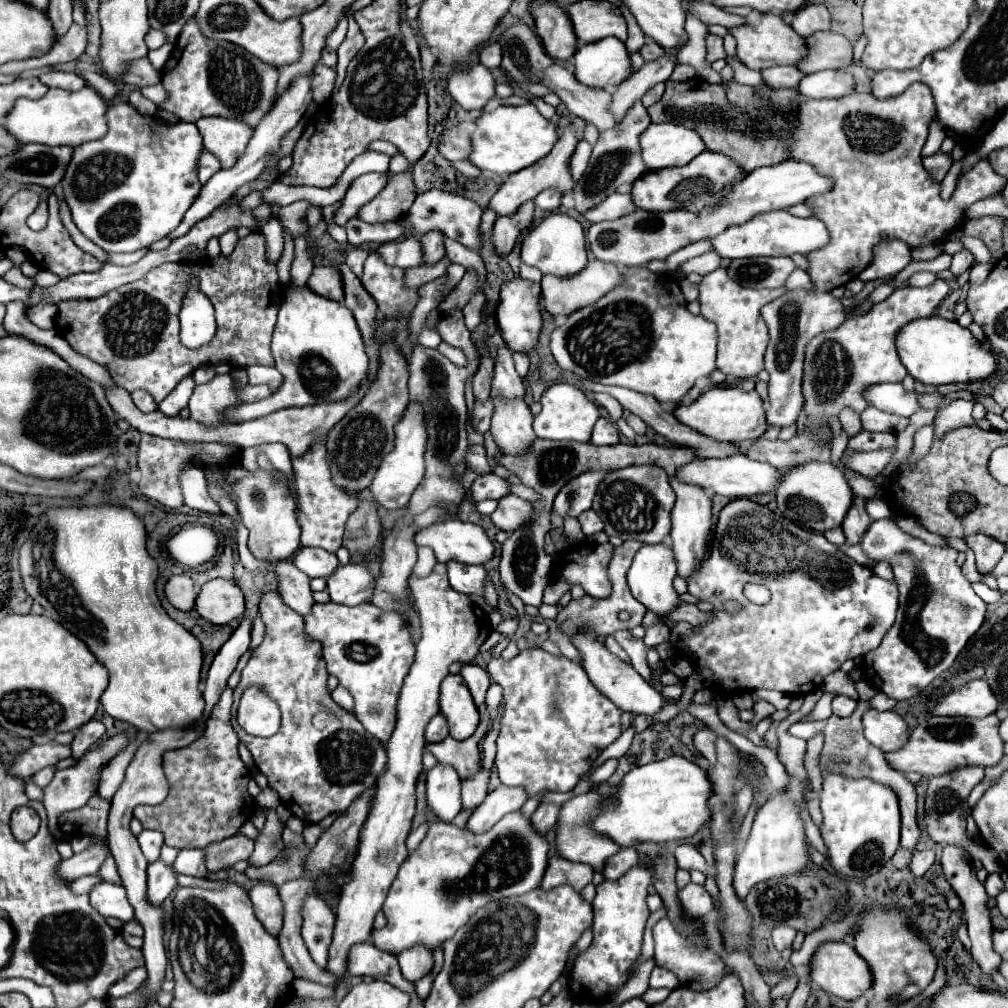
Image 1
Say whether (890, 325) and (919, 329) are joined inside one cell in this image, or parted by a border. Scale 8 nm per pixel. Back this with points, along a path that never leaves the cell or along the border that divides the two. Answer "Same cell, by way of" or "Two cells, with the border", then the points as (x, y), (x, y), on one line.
Two cells, with the border (908, 375), (908, 370), (902, 364), (898, 354), (896, 346), (897, 335), (906, 324), (920, 318), (929, 318), (935, 315)

